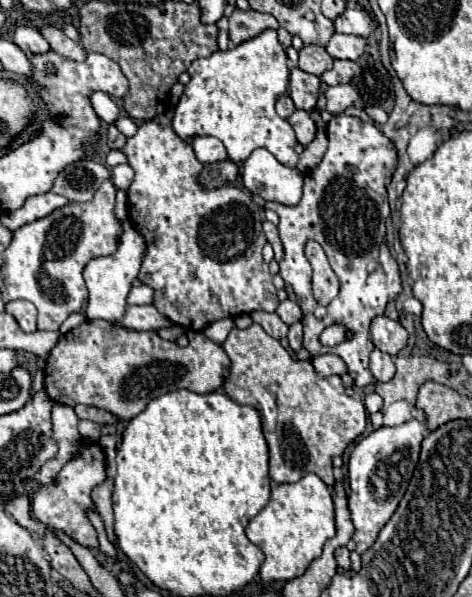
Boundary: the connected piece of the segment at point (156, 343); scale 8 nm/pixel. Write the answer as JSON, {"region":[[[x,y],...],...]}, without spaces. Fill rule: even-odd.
{"region":[[[84,321],[76,329],[62,335],[46,359],[46,395],[54,403],[76,403],[106,409],[130,421],[144,411],[150,399],[174,389],[188,389],[194,393],[212,393],[222,387],[230,359],[220,345],[210,341],[200,331],[188,331],[188,347],[178,347],[164,341],[154,331],[130,331],[118,323]]]}

